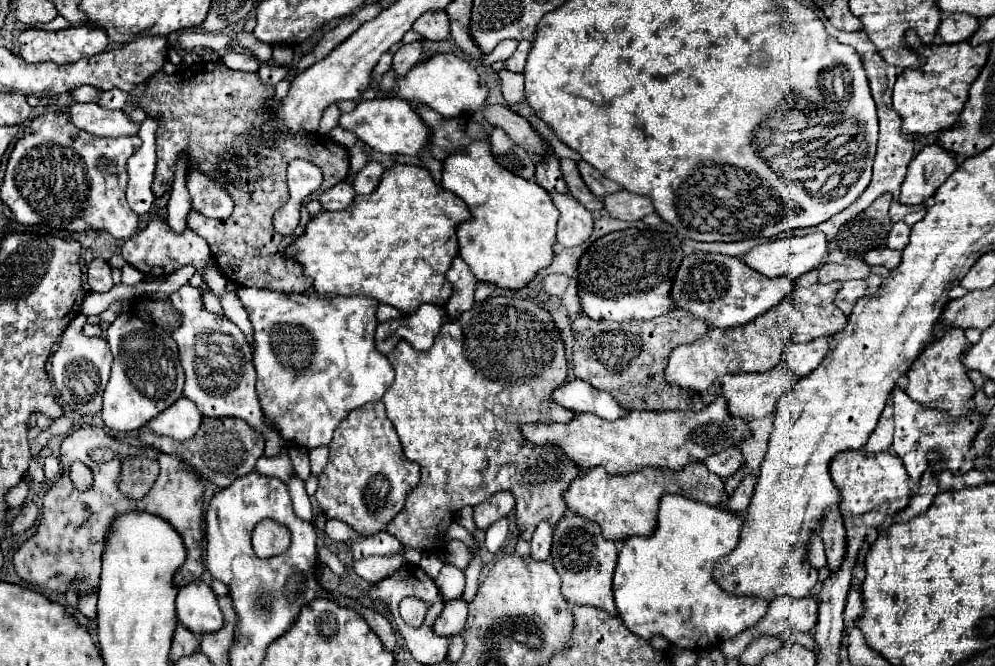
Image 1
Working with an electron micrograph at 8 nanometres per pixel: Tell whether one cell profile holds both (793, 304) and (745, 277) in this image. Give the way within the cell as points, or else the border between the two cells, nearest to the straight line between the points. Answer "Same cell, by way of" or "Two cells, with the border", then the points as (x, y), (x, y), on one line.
Two cells, with the border (709, 328), (731, 329), (750, 323), (750, 321), (759, 317), (762, 313), (774, 307), (774, 305), (786, 299), (792, 292), (793, 282)

